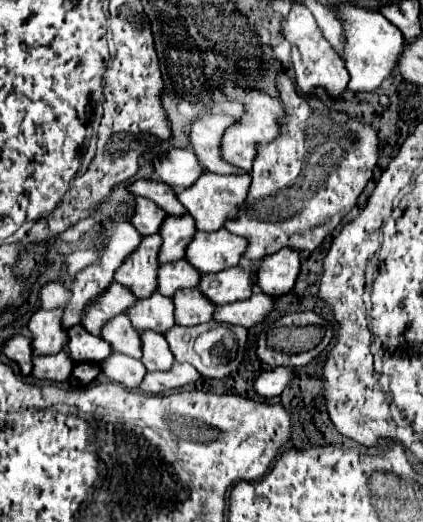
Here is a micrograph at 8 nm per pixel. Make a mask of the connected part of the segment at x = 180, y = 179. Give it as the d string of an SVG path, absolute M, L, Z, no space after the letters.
M169 150L165 156L155 158L153 166L155 178L163 180L175 190L193 186L193 182L205 172L201 162L197 162L197 154L191 150Z

